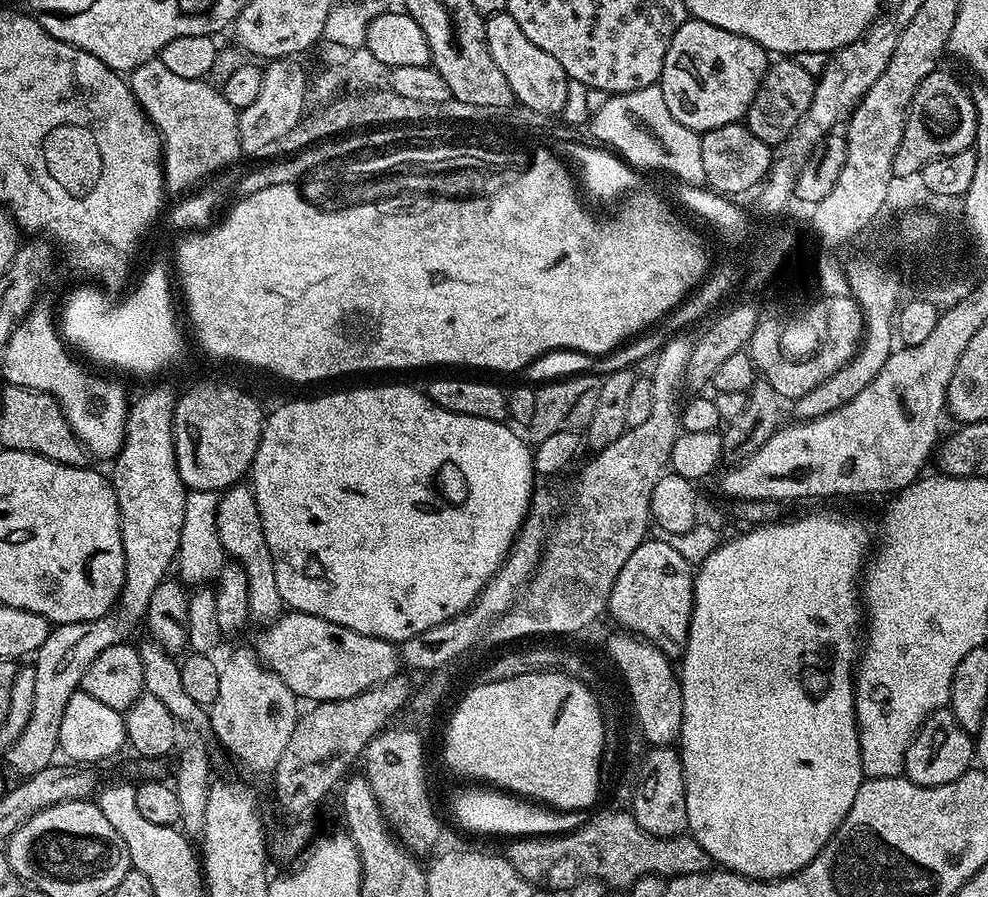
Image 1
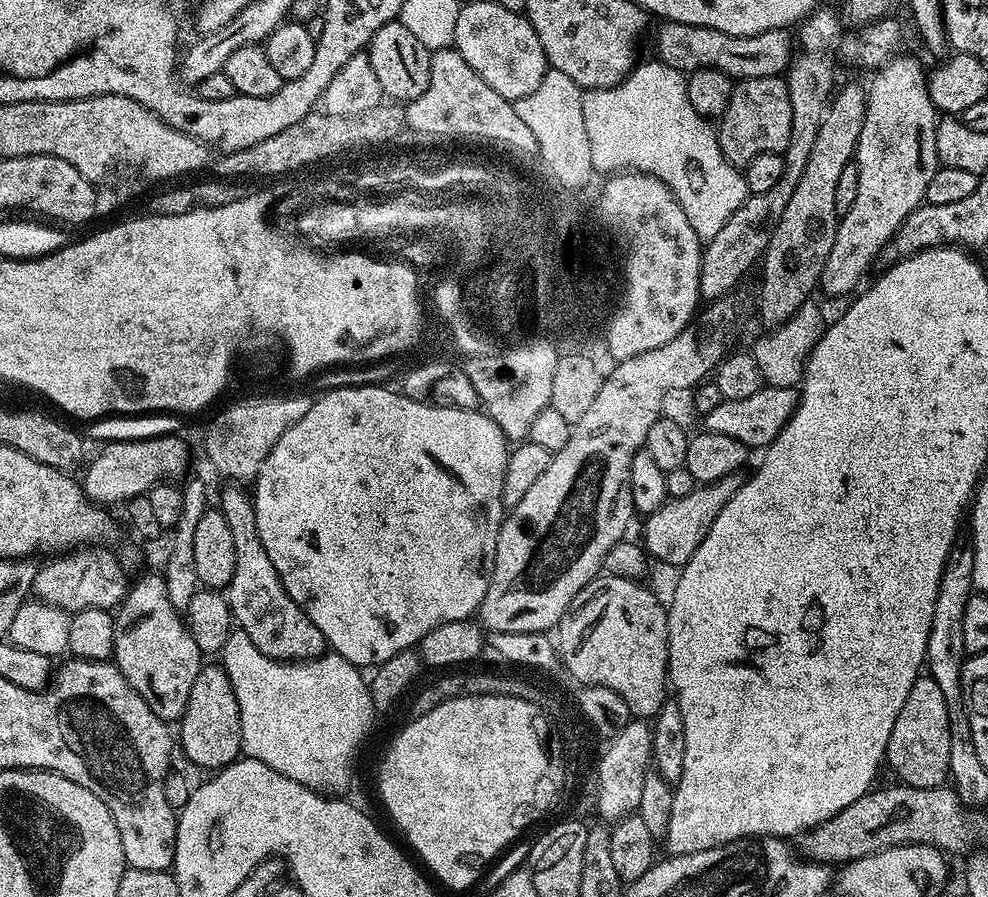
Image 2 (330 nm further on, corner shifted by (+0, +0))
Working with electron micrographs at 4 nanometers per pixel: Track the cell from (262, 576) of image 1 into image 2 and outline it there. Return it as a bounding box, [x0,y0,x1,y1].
[204,395,313,481]

